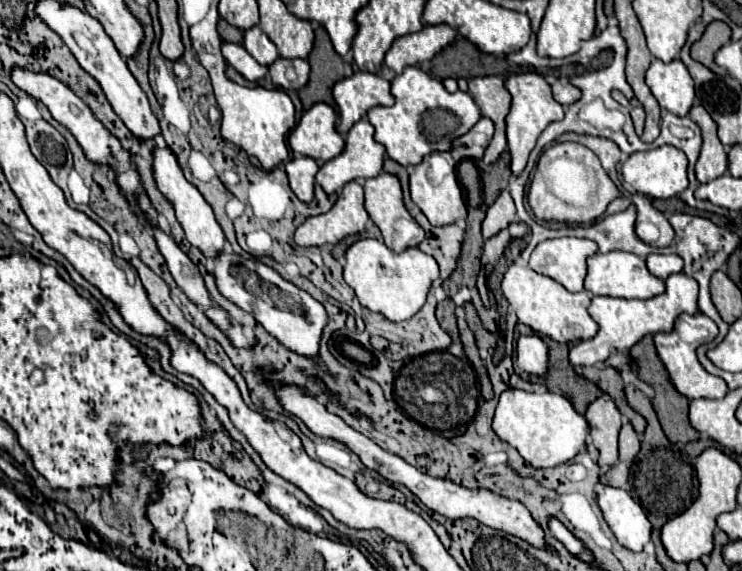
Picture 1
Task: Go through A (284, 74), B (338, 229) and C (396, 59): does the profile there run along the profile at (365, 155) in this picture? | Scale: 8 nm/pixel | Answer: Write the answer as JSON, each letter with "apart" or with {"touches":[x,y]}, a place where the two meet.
{"A":"apart","B":{"touches":[346,183]},"C":"apart"}

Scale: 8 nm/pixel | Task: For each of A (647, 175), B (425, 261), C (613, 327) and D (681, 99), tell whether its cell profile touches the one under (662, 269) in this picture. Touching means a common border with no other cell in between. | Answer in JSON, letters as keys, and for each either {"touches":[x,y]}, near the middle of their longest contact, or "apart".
{"A":"apart","B":"apart","C":{"touches":[672,274]},"D":"apart"}

